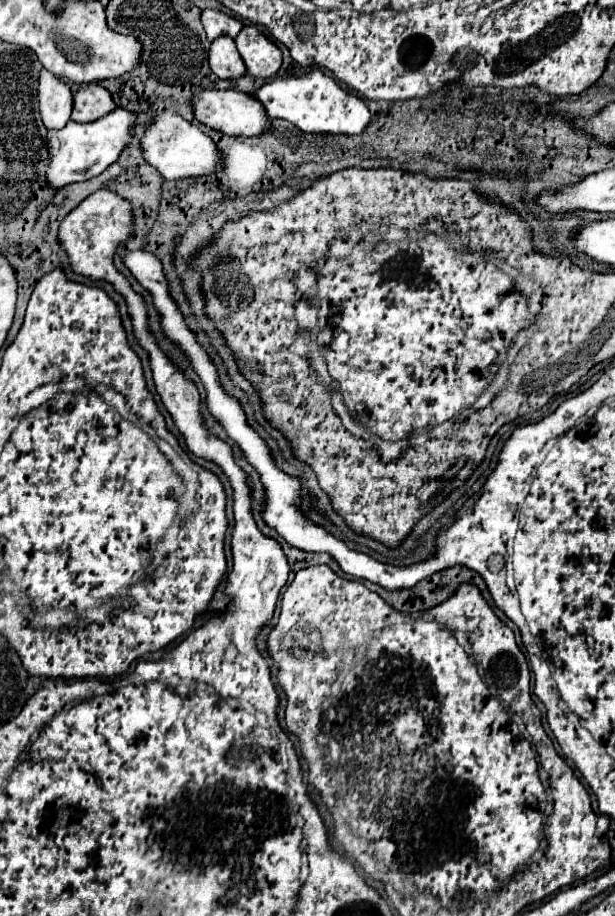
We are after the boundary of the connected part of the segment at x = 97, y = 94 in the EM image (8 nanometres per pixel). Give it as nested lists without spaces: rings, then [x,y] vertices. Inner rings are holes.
[[[88,84],[80,88],[74,96],[74,122],[92,122],[116,110],[116,102],[112,102],[112,94],[98,84]]]

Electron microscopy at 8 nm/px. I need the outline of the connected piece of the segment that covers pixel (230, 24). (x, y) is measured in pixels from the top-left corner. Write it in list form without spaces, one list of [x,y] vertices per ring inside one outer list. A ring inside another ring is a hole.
[[[204,10],[202,12],[202,24],[204,24],[208,40],[214,40],[218,36],[236,38],[236,34],[242,30],[242,22],[238,18],[228,16],[220,10]]]

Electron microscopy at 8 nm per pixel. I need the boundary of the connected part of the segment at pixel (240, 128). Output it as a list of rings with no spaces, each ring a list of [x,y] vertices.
[[[206,90],[206,92],[194,94],[192,106],[194,106],[196,120],[228,136],[258,138],[260,134],[266,134],[272,128],[272,118],[268,118],[268,112],[264,110],[264,106],[260,106],[260,102],[256,102],[256,98],[252,98],[250,94],[244,94],[238,90]]]

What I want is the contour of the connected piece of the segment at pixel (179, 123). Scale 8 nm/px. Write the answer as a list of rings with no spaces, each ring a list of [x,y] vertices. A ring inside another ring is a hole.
[[[162,112],[160,116],[156,116],[140,144],[146,162],[150,162],[166,180],[200,178],[214,174],[224,166],[224,154],[220,152],[216,142],[202,128],[172,112]]]

